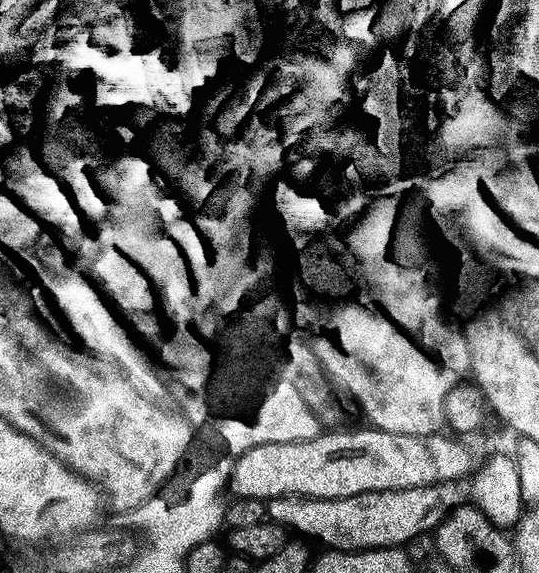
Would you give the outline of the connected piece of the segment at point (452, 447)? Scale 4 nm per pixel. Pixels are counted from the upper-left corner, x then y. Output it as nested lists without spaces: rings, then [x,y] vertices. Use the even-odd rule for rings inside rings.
[[[363,426],[364,428],[360,430],[342,430],[343,428],[334,428],[331,430],[326,430],[321,432],[319,435],[315,436],[314,438],[307,440],[306,442],[278,442],[278,443],[262,443],[261,446],[254,446],[251,447],[250,450],[244,451],[242,453],[239,453],[235,460],[236,462],[231,464],[229,472],[228,472],[228,488],[229,491],[232,490],[234,493],[232,493],[235,497],[238,497],[239,499],[246,499],[246,500],[259,500],[261,502],[267,502],[269,500],[273,500],[276,497],[286,497],[286,496],[298,496],[298,497],[306,497],[308,499],[314,499],[314,500],[333,500],[334,498],[344,498],[344,497],[353,497],[354,494],[362,494],[362,493],[372,493],[372,492],[381,492],[382,490],[398,490],[398,489],[414,489],[418,486],[426,486],[426,485],[434,485],[434,484],[442,484],[442,483],[453,483],[462,479],[465,479],[464,477],[472,468],[472,456],[469,452],[469,450],[460,442],[459,439],[456,439],[455,437],[446,435],[442,436],[440,432],[435,432],[430,435],[410,435],[410,434],[395,434],[391,433],[390,431],[382,431],[380,429],[376,429],[371,426]]]

